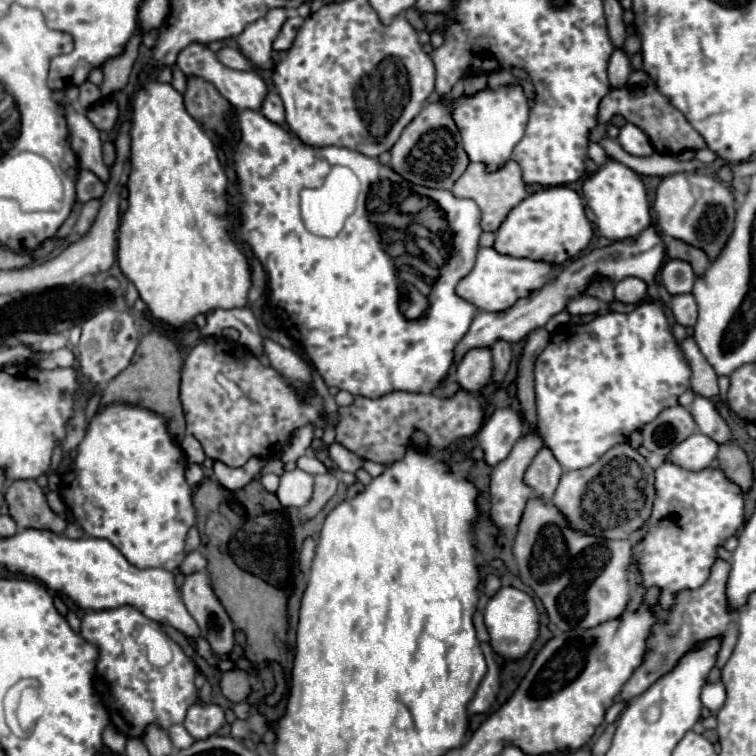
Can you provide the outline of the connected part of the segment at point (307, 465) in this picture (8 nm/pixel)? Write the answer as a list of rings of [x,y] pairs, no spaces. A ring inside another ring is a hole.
[[[312,453],[300,457],[297,460],[296,465],[301,470],[304,470],[312,475],[314,475],[316,468],[319,469],[322,474],[328,471],[322,462],[314,460],[314,454]]]

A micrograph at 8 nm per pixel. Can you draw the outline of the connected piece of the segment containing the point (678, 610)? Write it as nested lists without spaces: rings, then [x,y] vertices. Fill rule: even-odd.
[[[718,558],[706,584],[702,588],[686,590],[686,592],[678,594],[678,600],[676,600],[676,606],[672,612],[660,612],[658,608],[654,608],[660,622],[654,626],[654,632],[650,634],[650,644],[648,644],[650,650],[646,654],[646,660],[640,664],[640,668],[636,668],[634,676],[624,684],[624,688],[620,692],[622,702],[628,702],[630,698],[642,694],[650,684],[654,684],[654,680],[658,680],[662,674],[670,672],[670,668],[674,668],[674,664],[682,658],[682,652],[686,652],[686,648],[694,648],[694,640],[702,640],[702,636],[714,636],[714,632],[726,632],[726,644],[722,644],[722,652],[718,654],[718,668],[722,668],[726,664],[726,660],[730,658],[732,648],[736,644],[736,636],[738,636],[736,616],[734,616],[734,620],[730,620],[730,616],[726,616],[726,596],[722,596],[722,592],[726,588],[726,572],[730,572],[730,564],[726,560]]]

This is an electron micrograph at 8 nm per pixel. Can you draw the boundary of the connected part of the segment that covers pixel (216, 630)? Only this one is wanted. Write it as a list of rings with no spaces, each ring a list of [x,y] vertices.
[[[188,574],[182,584],[182,598],[188,612],[198,622],[202,636],[210,642],[214,654],[226,658],[234,646],[234,624],[214,594],[208,574]]]

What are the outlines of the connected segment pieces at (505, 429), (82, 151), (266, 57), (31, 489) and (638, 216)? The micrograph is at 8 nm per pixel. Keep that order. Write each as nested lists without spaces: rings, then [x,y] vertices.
[[[498,408],[482,426],[478,434],[480,448],[484,450],[484,458],[488,464],[498,464],[504,460],[514,442],[524,432],[524,420],[522,414],[512,408]]]
[[[70,104],[70,108],[64,108],[68,128],[70,128],[70,144],[72,150],[80,162],[80,168],[88,168],[94,172],[102,184],[110,182],[110,170],[102,162],[102,142],[98,130],[86,120],[86,114]]]
[[[272,8],[262,20],[256,20],[254,24],[248,24],[238,36],[238,44],[242,54],[254,64],[262,68],[272,66],[272,42],[278,36],[282,24],[288,18],[286,8]]]
[[[12,480],[4,496],[10,516],[18,524],[18,530],[38,528],[56,534],[62,534],[66,530],[64,518],[50,510],[46,496],[36,480]]]
[[[612,158],[606,160],[606,164],[602,164],[600,170],[596,170],[584,178],[582,192],[584,192],[586,206],[596,216],[596,226],[598,226],[600,236],[606,236],[610,240],[634,238],[634,236],[638,236],[638,232],[642,232],[642,228],[646,228],[652,222],[648,194],[646,194],[642,176],[636,170],[630,170],[628,166],[624,166]]]

